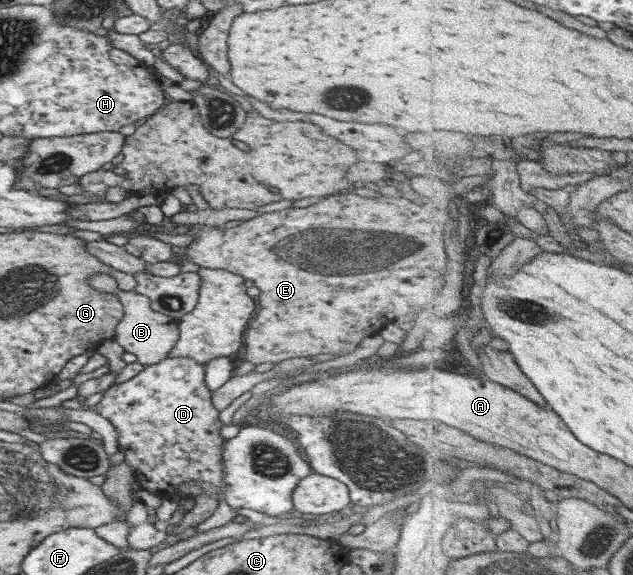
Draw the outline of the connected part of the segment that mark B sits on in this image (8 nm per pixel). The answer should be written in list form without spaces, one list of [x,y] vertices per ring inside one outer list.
[[[134,291],[117,294],[119,303],[122,305],[122,317],[114,328],[112,341],[115,342],[119,351],[130,352],[136,356],[136,362],[142,366],[149,366],[164,360],[167,352],[173,348],[178,338],[178,323],[171,317],[154,312],[150,308],[147,296]]]

